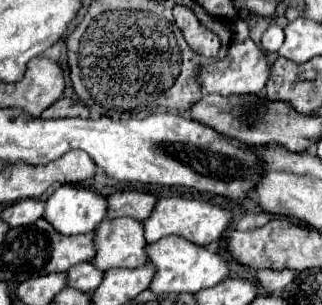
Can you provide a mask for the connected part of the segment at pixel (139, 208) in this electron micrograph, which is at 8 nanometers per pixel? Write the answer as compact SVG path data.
M118 191L108 197L108 217L134 217L138 221L148 219L152 207L156 205L156 197L152 193L142 191Z

